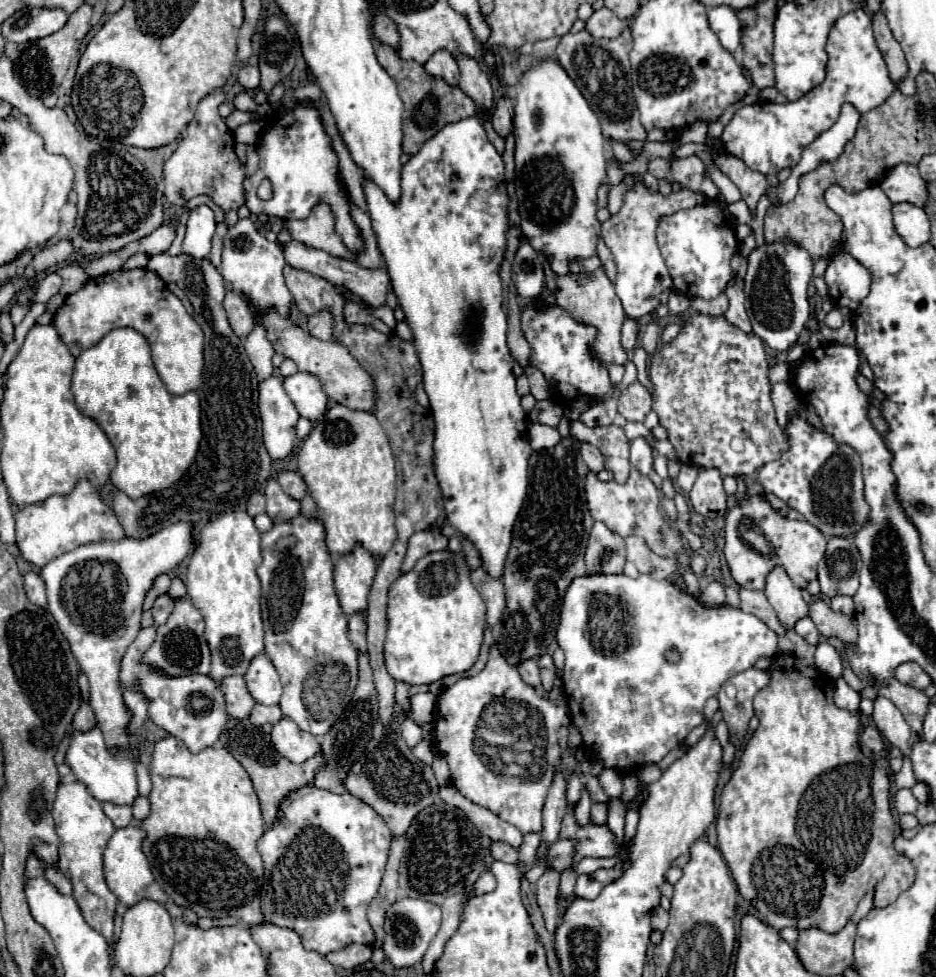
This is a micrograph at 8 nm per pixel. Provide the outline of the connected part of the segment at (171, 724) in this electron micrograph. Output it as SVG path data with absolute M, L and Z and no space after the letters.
M163 593L155 599L151 613L153 613L153 625L147 629L141 629L137 639L127 647L121 665L119 665L119 683L125 689L135 689L145 695L147 701L147 711L149 717L153 719L155 725L163 727L169 735L177 737L187 745L191 753L201 751L203 747L211 747L227 721L225 713L225 699L223 693L219 691L219 685L209 677L209 675L183 675L183 677L171 677L163 669L153 667L149 663L143 663L145 651L151 647L157 635L157 627L163 625L169 615L173 613L175 599L169 593Z

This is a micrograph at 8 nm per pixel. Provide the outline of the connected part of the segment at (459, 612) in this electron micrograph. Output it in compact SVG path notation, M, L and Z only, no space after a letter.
M429 553L389 587L387 671L407 685L431 685L445 675L465 673L479 657L486 626L486 606L469 581L463 553Z

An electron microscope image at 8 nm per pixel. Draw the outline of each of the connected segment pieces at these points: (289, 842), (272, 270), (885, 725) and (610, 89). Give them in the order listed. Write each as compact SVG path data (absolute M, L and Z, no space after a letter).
M305 785L297 791L291 791L279 805L279 815L273 827L263 831L261 839L257 841L257 849L265 863L265 883L261 893L265 921L297 931L303 945L321 955L339 951L351 943L373 945L375 933L365 911L371 899L377 895L389 847L391 831L387 831L385 821L351 793L337 795L317 789L315 785Z
M239 219L233 227L227 229L223 239L221 259L223 261L219 273L223 275L225 281L233 285L235 291L241 291L253 307L257 309L277 307L281 315L289 315L293 299L283 281L283 267L285 267L283 251L279 249L277 243L267 241L267 237L261 235L261 231L253 225L251 219Z
M885 697L875 699L875 711L873 711L873 723L879 729L881 737L891 743L893 747L901 749L905 757L911 753L911 731L899 713L899 709Z
M631 27L623 29L623 33L615 39L595 39L587 31L579 31L563 35L555 51L555 59L559 61L559 65L575 81L581 95L587 99L591 109L601 119L603 135L613 137L617 141L645 139L645 131L639 123L639 111L635 107L631 91L631 67L629 67L631 43L633 43Z

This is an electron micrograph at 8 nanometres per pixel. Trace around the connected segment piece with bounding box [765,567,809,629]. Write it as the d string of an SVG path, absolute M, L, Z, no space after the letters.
M773 567L773 571L767 575L765 595L771 607L777 611L781 625L787 629L791 629L799 619L807 617L809 613L809 605L803 601L801 591L791 583L783 567Z

